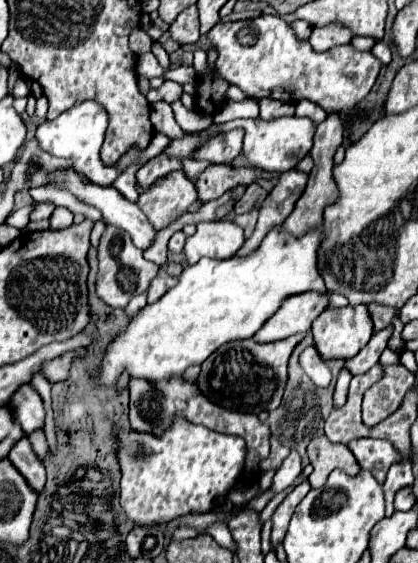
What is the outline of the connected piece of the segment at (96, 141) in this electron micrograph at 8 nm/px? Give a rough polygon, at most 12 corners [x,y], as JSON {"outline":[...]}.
{"outline":[[95,102],[43,122],[45,152],[69,158],[93,184],[111,186],[141,156],[131,148],[117,166],[99,150],[107,112]]}

